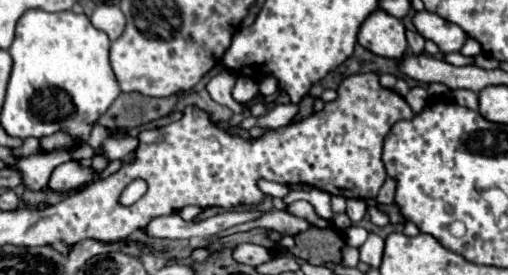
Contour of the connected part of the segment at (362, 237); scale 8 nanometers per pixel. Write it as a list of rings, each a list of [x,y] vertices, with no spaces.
[[[358,225],[350,227],[350,229],[344,233],[346,243],[352,245],[352,247],[360,247],[360,245],[366,241],[366,237],[368,237],[368,231],[366,231],[364,227],[358,227]]]

